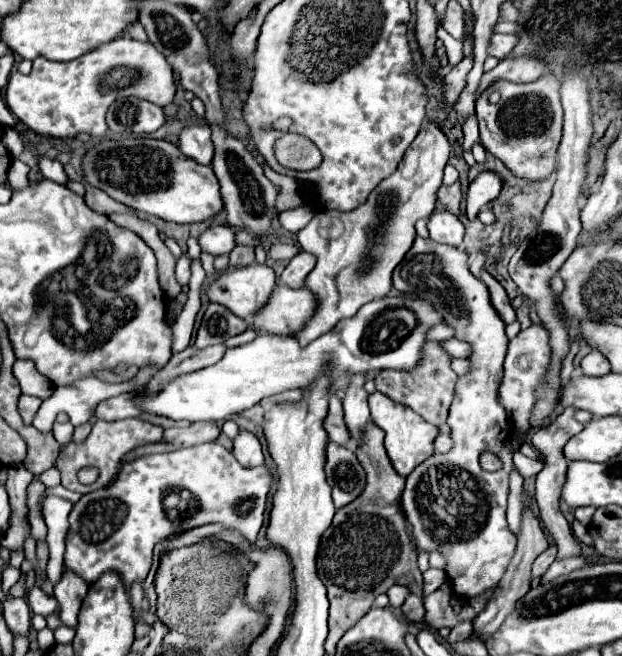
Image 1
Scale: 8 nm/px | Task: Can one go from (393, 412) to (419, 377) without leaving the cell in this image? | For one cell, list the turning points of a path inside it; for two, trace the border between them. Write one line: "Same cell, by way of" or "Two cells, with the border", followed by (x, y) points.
Two cells, with the border (377, 391), (382, 392), (382, 394), (400, 404), (404, 404), (404, 406), (413, 408), (414, 412), (417, 412), (426, 422), (438, 427)

